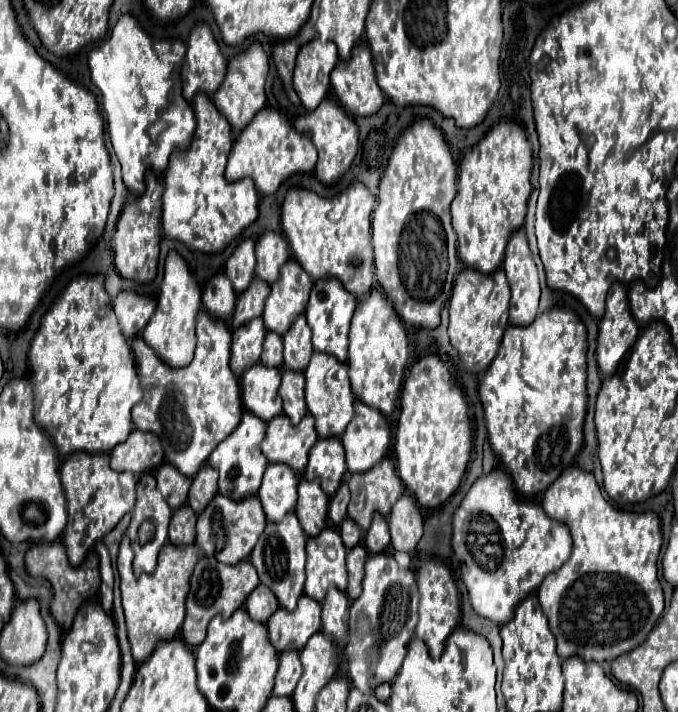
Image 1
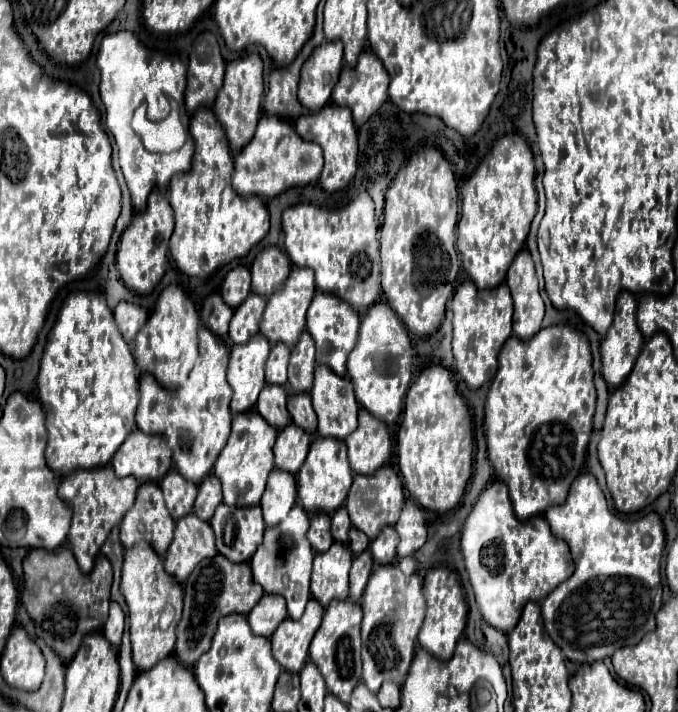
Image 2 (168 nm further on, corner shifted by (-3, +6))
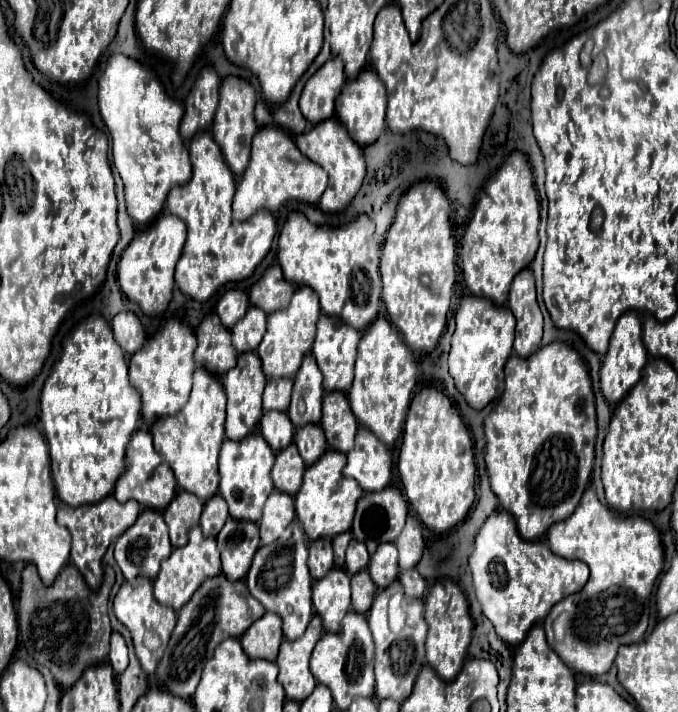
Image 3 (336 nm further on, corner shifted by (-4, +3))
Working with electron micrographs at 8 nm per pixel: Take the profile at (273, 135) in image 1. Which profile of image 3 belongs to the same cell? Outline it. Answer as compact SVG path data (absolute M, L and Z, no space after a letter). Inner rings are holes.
M268 125L258 129L252 141L252 155L242 179L238 183L238 191L234 195L232 211L238 221L248 219L256 209L278 211L286 201L304 201L304 203L318 203L320 195L324 193L328 183L328 173L300 153L294 139L280 127Z

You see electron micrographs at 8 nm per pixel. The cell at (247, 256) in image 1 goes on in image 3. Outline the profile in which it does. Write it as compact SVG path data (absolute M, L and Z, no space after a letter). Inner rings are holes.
M230 289L230 291L226 291L226 293L220 297L220 301L218 301L218 305L216 305L216 313L220 315L224 327L232 329L234 323L236 323L240 317L244 317L244 313L248 311L248 307L250 307L248 295L246 295L242 289Z

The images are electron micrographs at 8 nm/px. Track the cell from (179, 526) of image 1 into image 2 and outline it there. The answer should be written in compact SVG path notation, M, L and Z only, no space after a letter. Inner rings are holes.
M191 512L175 524L173 542L165 554L165 570L177 584L183 584L203 558L213 558L215 554L215 534L211 526Z

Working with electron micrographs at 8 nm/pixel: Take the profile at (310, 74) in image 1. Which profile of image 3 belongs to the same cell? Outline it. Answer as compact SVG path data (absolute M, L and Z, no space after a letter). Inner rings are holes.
M330 57L304 85L300 97L300 111L312 125L334 115L336 93L344 85L344 63L340 57Z

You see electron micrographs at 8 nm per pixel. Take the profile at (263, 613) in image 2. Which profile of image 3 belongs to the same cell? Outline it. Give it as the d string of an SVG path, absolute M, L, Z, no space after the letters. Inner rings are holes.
M264 613L260 619L256 619L250 629L242 635L244 651L252 659L276 659L280 641L282 641L282 621L276 613Z

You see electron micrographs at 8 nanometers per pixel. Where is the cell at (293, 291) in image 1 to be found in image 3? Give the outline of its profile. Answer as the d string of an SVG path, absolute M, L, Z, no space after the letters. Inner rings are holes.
M298 285L288 307L268 315L268 329L258 347L258 355L262 359L262 369L266 377L292 377L296 373L304 353L310 353L312 349L318 315L320 315L320 303L314 289L310 289L308 285Z

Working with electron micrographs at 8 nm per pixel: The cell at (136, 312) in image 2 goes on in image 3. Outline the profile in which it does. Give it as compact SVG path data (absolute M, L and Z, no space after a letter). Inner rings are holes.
M132 311L118 313L118 315L112 319L112 333L114 333L114 339L120 343L120 347L122 347L128 355L136 353L136 349L140 349L140 345L142 345L144 339L146 339L142 325L140 325L138 317L136 317Z

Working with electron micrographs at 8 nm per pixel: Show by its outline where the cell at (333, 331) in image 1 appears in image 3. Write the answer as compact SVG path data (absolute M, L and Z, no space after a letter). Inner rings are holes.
M324 313L320 315L316 327L318 333L312 353L324 375L324 389L348 393L360 331L344 325L344 321L336 321L336 317L324 317Z

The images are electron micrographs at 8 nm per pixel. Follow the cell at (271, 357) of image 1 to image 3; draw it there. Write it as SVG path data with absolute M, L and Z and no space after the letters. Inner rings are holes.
M270 377L264 389L264 409L286 411L292 391L292 379L286 377Z

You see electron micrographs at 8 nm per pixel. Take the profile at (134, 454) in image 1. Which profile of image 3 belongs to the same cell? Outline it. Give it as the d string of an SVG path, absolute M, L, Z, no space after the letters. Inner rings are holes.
M138 429L130 437L130 443L126 447L126 469L116 481L114 497L118 501L136 499L142 507L150 507L150 509L160 509L162 511L162 509L166 509L168 501L172 501L174 493L176 493L176 479L174 479L174 473L172 473L170 465L166 463L166 459L160 453L156 453L150 433L144 431L144 429Z

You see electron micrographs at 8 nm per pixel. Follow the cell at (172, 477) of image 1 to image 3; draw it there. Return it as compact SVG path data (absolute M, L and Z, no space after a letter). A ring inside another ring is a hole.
M178 489L174 499L164 509L164 519L170 525L170 541L174 547L186 545L188 541L188 529L192 525L198 525L200 513L204 509L204 503L184 489Z

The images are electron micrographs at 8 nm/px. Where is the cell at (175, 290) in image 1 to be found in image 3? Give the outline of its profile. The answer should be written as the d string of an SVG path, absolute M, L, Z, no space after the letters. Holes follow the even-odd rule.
M170 317L158 329L158 333L154 333L144 343L144 347L130 357L130 383L140 391L142 417L146 419L146 423L152 423L154 417L178 413L186 405L192 389L194 351L196 351L194 331L180 319Z

